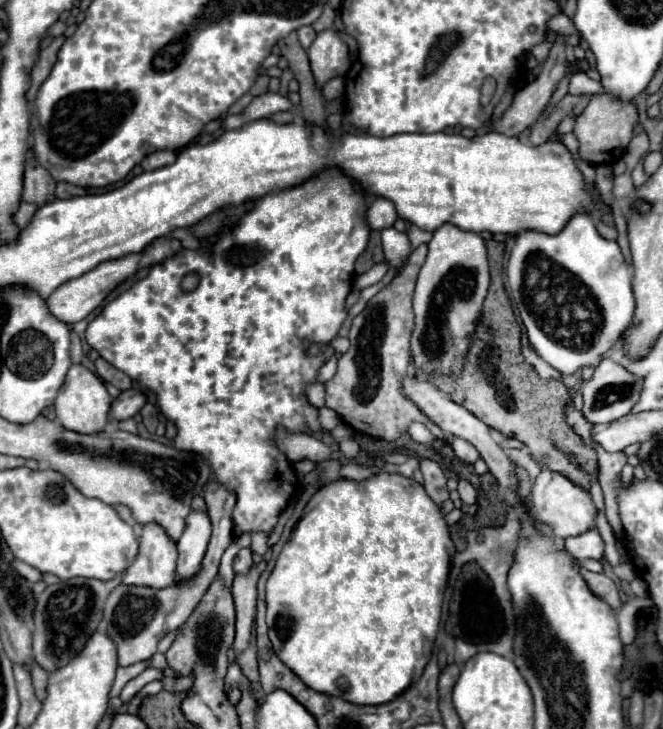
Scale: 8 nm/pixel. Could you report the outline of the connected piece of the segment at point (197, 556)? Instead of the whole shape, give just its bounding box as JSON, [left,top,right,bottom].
[175,510,211,582]

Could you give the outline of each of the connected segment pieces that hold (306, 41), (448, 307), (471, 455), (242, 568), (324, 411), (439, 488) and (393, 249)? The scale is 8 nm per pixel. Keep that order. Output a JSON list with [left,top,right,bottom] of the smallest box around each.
[[297,26,317,48],[411,224,489,376],[451,438,481,464],[233,548,253,574],[319,408,339,430],[421,460,449,504],[381,228,409,266]]

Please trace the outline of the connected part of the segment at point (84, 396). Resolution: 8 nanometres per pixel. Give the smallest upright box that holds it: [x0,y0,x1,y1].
[55,364,111,434]

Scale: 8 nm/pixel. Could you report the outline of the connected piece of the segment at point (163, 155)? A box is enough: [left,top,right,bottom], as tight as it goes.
[141,150,177,170]

